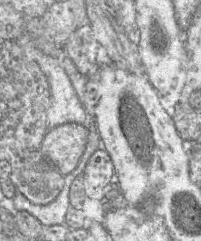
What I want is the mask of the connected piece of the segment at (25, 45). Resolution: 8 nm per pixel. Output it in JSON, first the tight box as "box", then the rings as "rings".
{"box":[16,34,88,129],"rings":[[[24,34],[16,41],[24,52],[39,65],[50,86],[48,129],[65,123],[84,125],[88,118],[87,111],[78,98],[61,62],[38,49],[34,44],[34,38],[29,34]]]}

